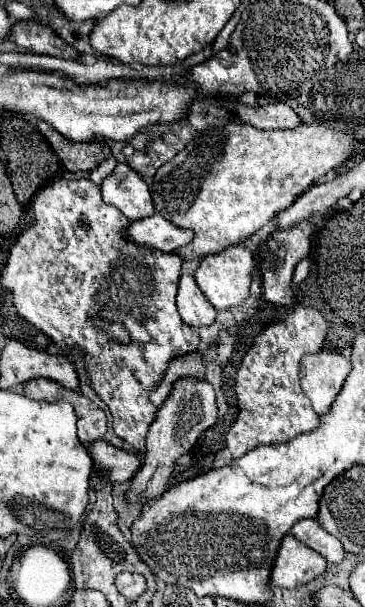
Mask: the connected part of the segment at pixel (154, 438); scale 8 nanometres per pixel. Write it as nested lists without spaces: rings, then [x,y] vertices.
[[[193,375],[177,379],[173,391],[169,393],[169,399],[157,409],[155,423],[149,427],[145,461],[137,471],[137,475],[133,477],[129,499],[135,501],[139,495],[145,499],[155,499],[157,495],[161,495],[167,487],[175,461],[195,445],[197,437],[207,427],[211,427],[215,419],[217,419],[217,405],[215,405],[215,391],[211,383],[207,383],[205,379],[197,379]]]

